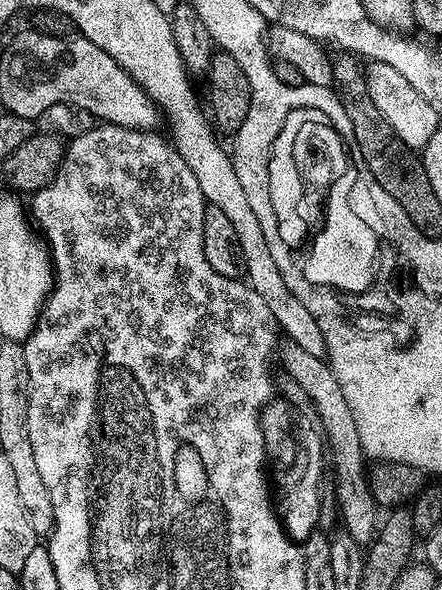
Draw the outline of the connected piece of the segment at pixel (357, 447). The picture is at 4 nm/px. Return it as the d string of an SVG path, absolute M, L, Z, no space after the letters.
M288 341L283 350L282 369L302 390L309 395L309 400L317 408L319 426L325 435L326 445L329 447L329 462L335 465L335 498L339 501L339 514L343 517L342 526L345 533L353 536L353 540L360 544L367 544L375 538L377 533L377 505L371 495L368 484L368 473L365 471L365 455L361 436L357 432L357 420L353 420L353 412L349 412L349 404L345 404L345 392L341 392L341 384L337 384L337 376L331 374L331 367L323 358L305 352L297 343Z

